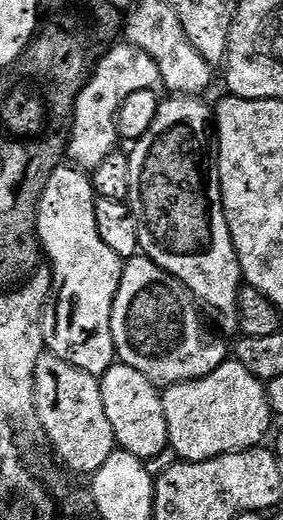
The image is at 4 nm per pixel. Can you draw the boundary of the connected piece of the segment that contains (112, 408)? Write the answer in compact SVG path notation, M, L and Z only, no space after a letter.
M121 363L113 365L100 378L100 384L104 399L104 415L108 415L108 423L112 423L117 448L121 452L136 455L144 462L160 455L169 446L170 440L159 386L144 379L140 371Z

